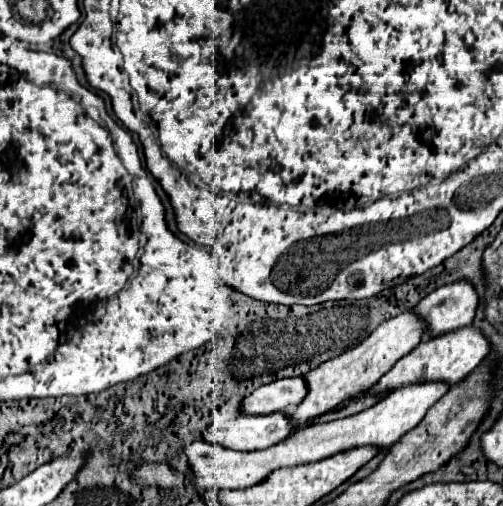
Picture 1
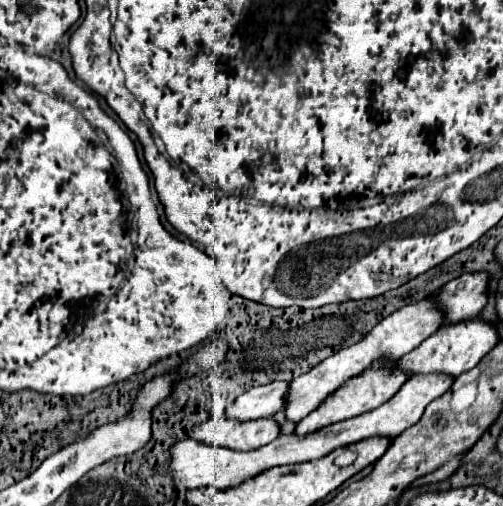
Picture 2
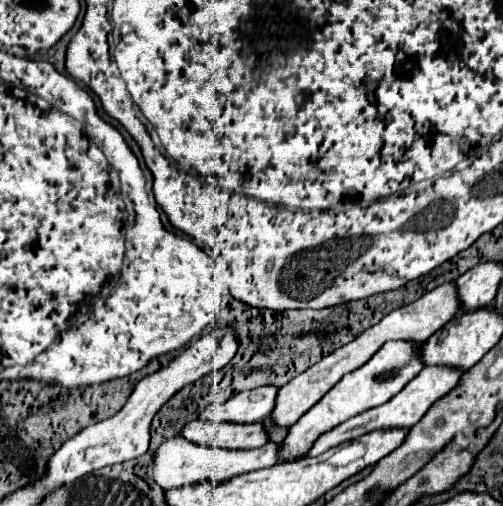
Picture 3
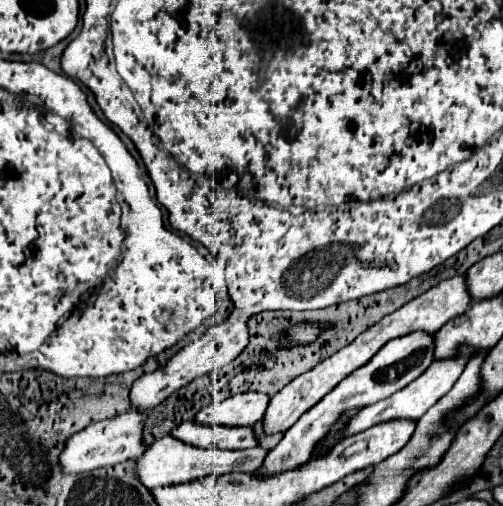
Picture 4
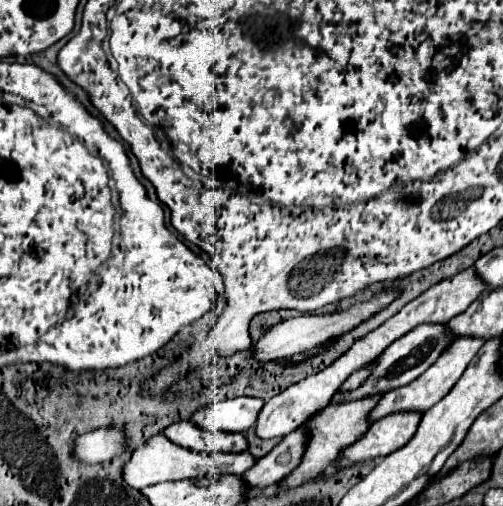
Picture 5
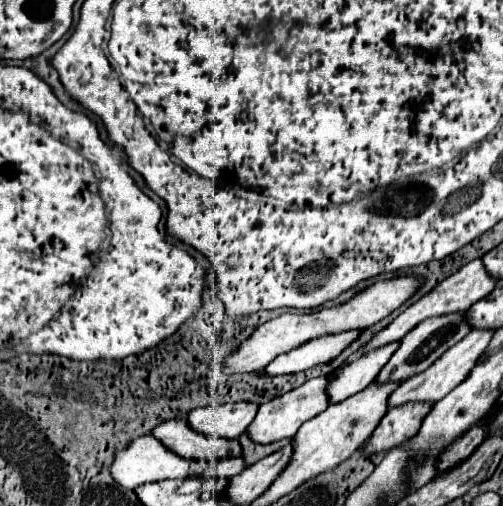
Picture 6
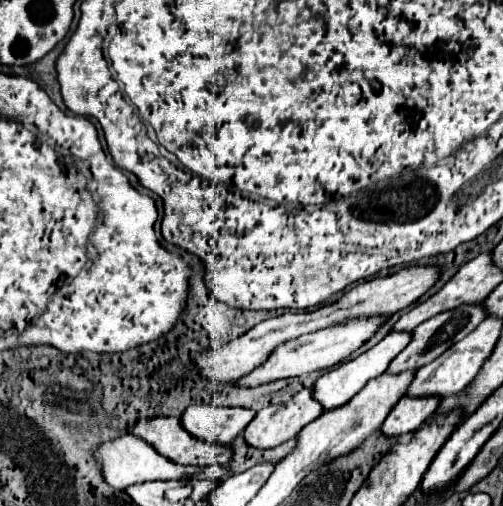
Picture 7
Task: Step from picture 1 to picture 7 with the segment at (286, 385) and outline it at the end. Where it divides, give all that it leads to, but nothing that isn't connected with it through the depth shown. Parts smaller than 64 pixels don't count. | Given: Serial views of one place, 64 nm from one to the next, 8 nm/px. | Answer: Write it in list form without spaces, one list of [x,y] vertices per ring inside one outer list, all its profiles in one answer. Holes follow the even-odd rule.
[[[204,404],[188,408],[180,420],[192,436],[200,436],[202,440],[214,444],[230,444],[238,434],[244,432],[254,416],[256,410],[252,408],[220,408]]]

